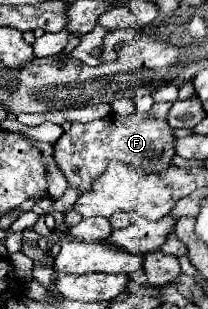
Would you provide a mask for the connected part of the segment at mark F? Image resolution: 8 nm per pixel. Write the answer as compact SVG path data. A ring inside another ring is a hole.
M150 95L133 98L135 111L129 116L120 114L110 114L110 118L100 118L88 124L76 122L72 124L70 130L66 130L58 142L54 144L54 160L64 172L68 184L76 186L78 190L86 192L104 170L110 160L120 160L124 164L132 164L136 168L148 170L148 172L158 172L166 166L170 166L170 160L174 156L172 148L172 130L168 126L168 112L172 108L170 102L156 102ZM145 113L150 114L150 118L144 118Z

